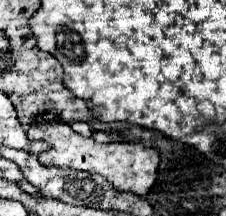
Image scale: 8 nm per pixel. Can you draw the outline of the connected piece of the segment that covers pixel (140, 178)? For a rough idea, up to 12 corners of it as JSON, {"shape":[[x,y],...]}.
{"shape":[[60,121],[30,127],[50,141],[38,159],[102,175],[116,191],[148,195],[160,153],[96,143]]}

